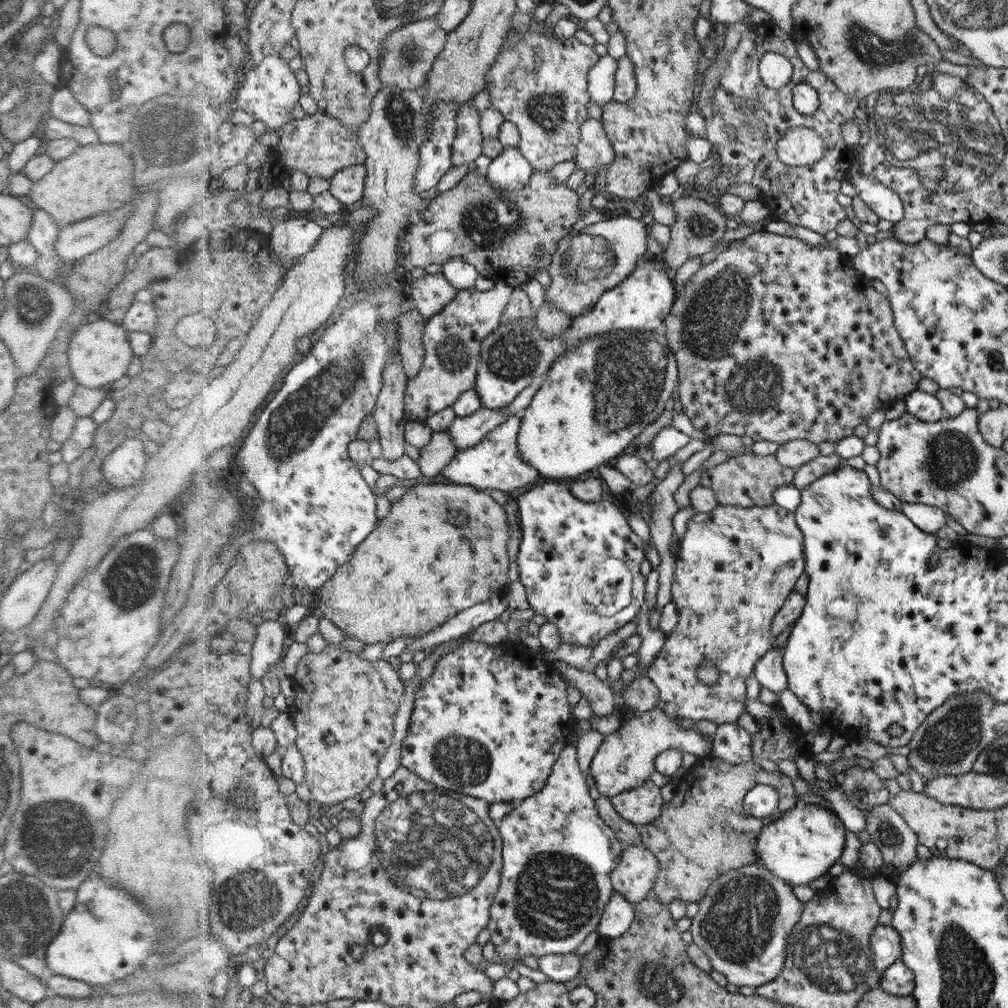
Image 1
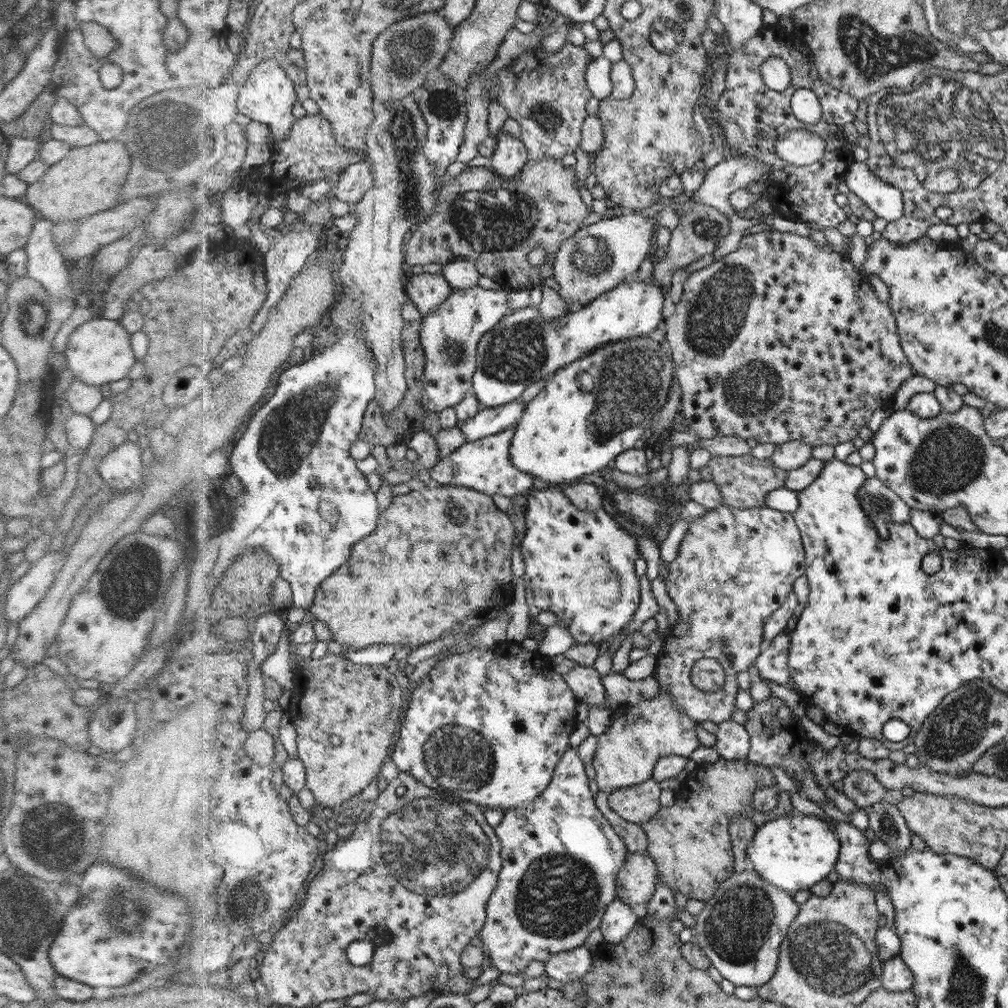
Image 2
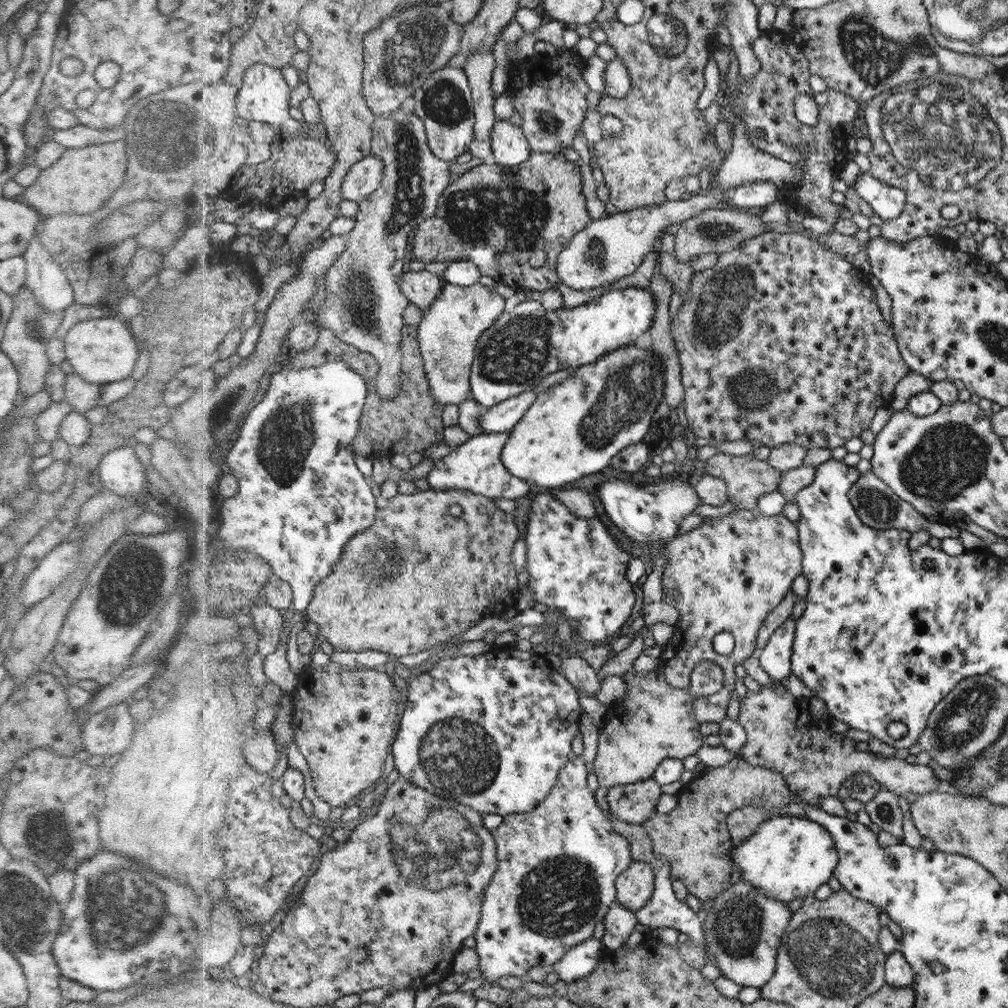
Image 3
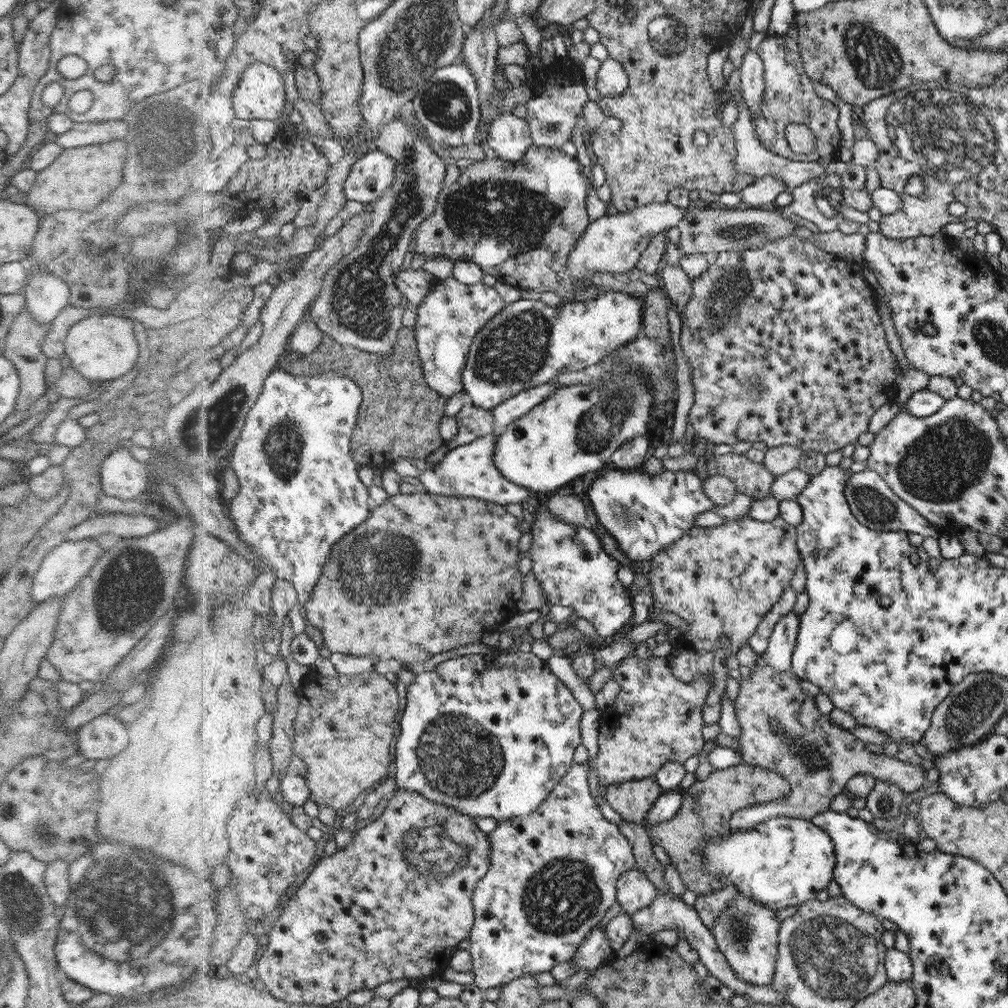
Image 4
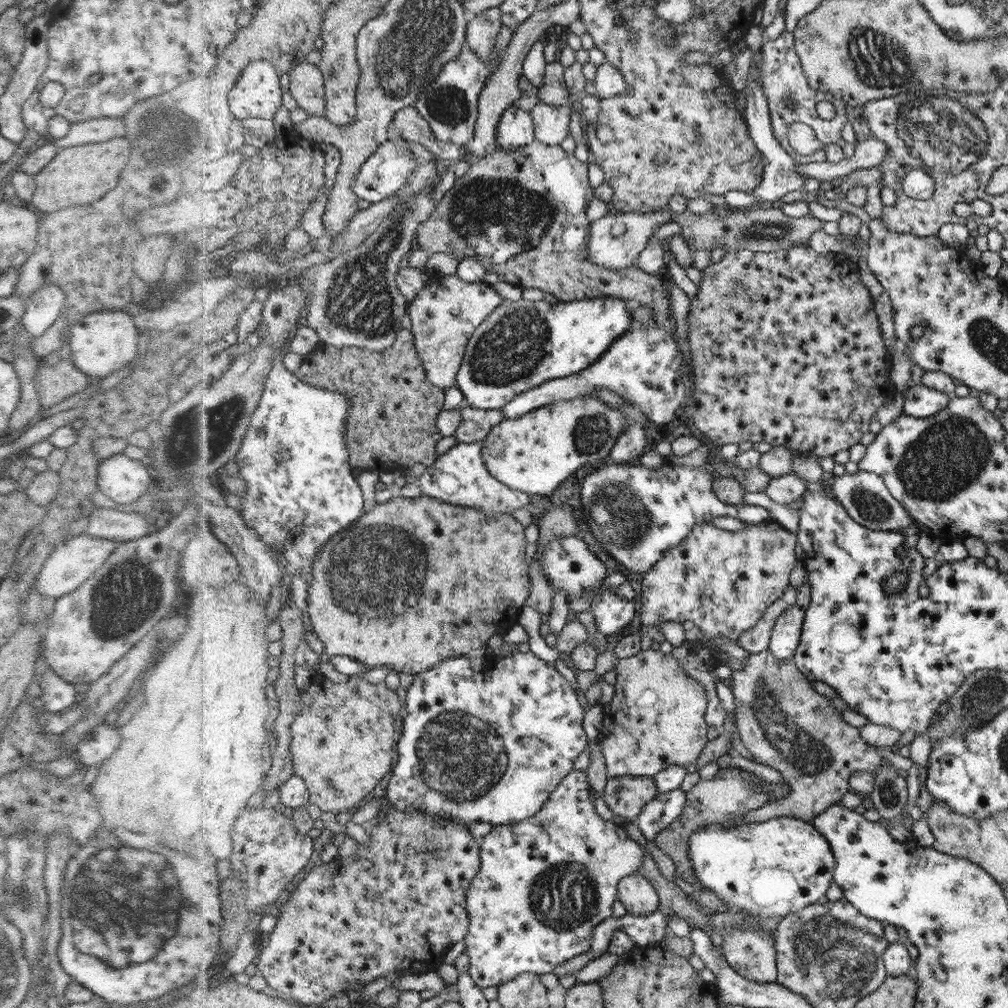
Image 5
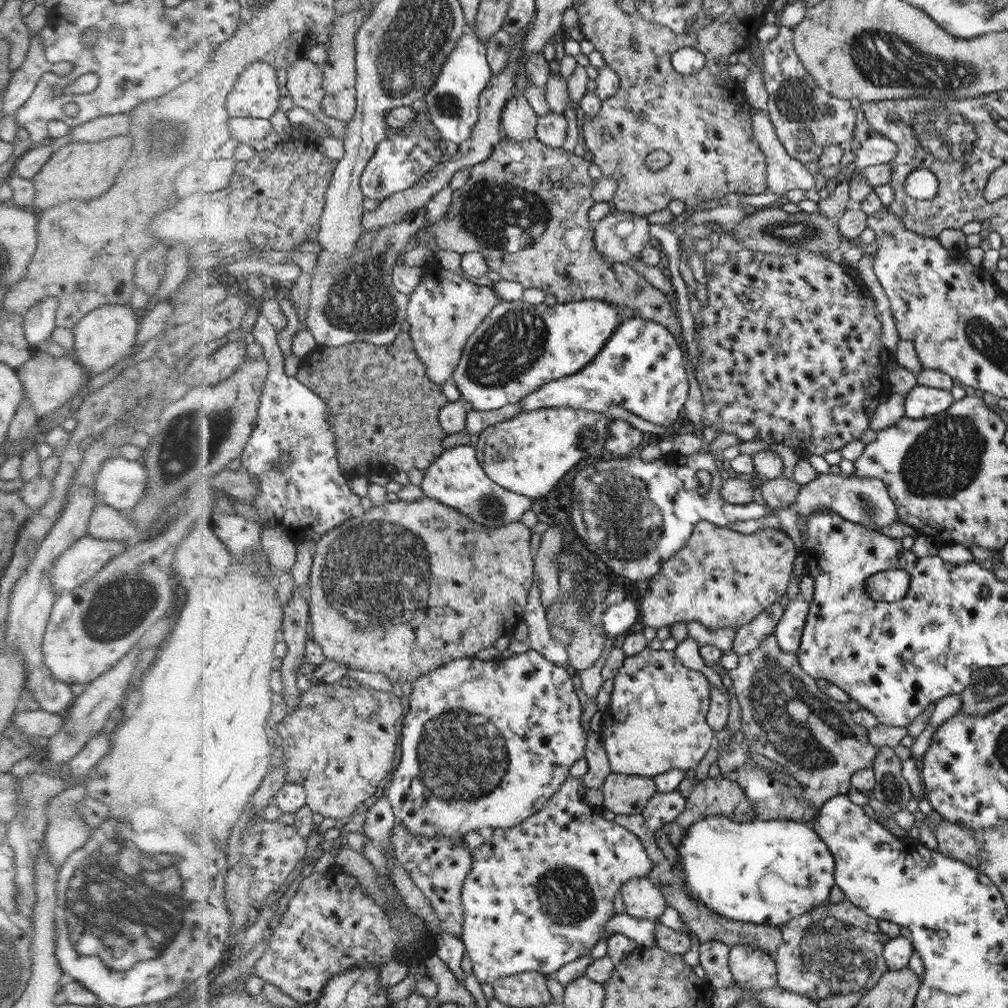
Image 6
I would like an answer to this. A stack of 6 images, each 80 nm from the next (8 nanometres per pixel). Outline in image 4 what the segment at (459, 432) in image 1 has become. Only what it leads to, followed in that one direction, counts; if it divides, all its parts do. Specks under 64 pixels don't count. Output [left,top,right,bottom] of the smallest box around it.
[493,383,559,435]

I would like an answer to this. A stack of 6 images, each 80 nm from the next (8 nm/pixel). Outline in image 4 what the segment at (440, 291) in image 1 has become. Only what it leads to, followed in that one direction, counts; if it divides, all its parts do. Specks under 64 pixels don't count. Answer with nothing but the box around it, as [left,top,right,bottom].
[397,267,439,306]

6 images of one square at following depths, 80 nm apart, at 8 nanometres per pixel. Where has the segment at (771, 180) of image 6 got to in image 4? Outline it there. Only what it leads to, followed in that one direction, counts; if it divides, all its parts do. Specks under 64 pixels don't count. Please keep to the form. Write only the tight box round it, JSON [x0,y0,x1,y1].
[737,51,790,207]

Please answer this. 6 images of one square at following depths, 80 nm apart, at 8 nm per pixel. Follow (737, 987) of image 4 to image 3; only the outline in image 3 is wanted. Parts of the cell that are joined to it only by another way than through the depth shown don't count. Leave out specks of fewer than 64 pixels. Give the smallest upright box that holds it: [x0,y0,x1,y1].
[635,861,719,967]

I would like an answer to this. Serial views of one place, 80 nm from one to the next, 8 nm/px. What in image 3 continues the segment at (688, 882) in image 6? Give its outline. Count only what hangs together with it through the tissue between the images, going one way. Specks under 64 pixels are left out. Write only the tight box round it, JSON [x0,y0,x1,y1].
[732,815,840,903]

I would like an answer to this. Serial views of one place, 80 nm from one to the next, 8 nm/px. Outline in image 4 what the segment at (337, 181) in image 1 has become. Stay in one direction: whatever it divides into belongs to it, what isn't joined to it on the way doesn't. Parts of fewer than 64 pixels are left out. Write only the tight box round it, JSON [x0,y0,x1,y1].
[345,148,398,203]

